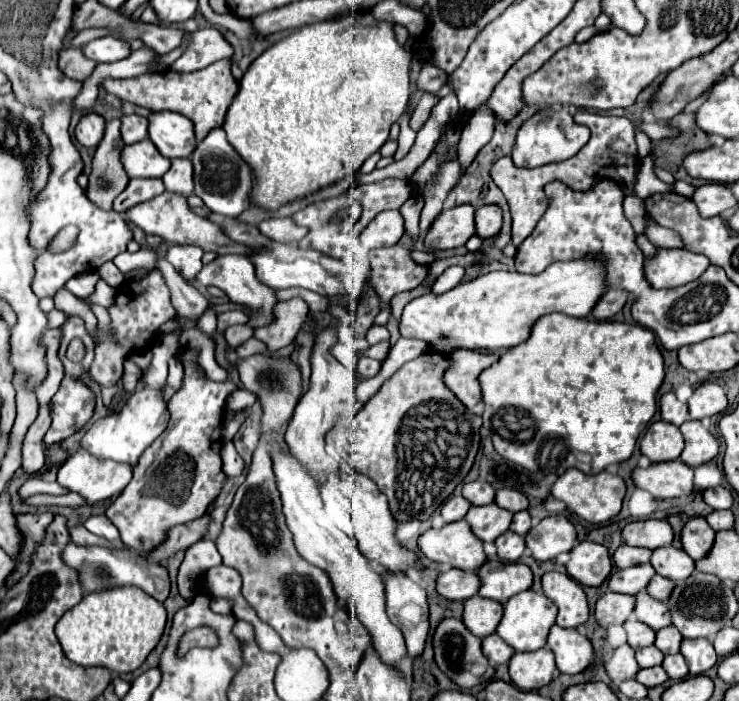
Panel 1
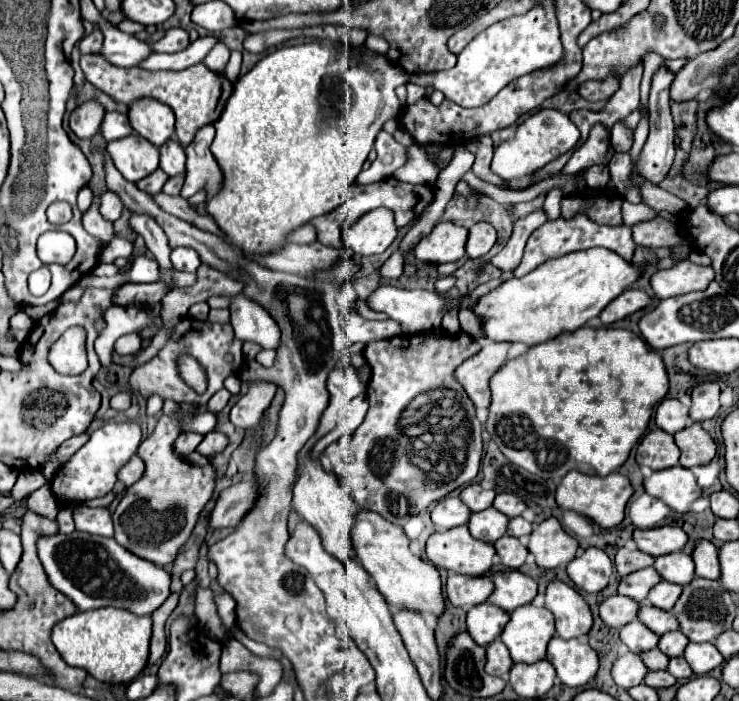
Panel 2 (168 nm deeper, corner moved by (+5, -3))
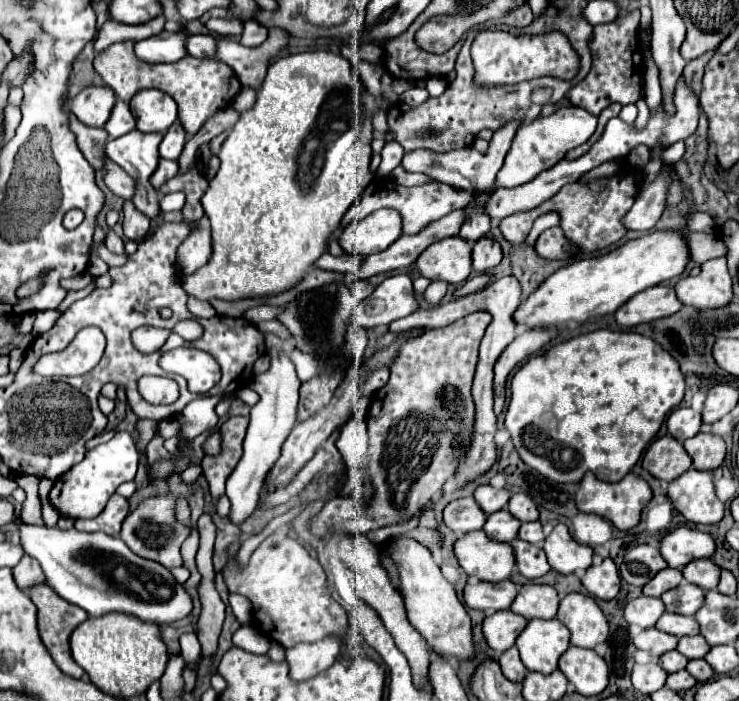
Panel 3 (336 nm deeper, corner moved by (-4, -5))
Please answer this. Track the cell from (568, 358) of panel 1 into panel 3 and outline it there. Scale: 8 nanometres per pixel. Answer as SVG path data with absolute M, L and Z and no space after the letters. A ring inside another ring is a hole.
M596 330L596 332L588 332L582 336L574 336L566 342L554 344L552 348L548 348L542 354L530 356L528 362L524 362L520 366L520 370L514 374L512 378L512 396L510 396L510 404L508 404L508 412L506 412L506 430L512 436L512 442L520 454L520 458L534 470L538 470L544 478L554 480L554 482L580 482L584 478L586 472L594 472L600 480L604 482L618 482L622 480L632 466L640 460L644 448L654 440L654 436L658 434L666 414L670 410L674 410L684 398L684 376L680 372L680 366L676 362L676 358L666 352L660 344L656 344L652 338L634 334L634 332L612 332L612 330Z

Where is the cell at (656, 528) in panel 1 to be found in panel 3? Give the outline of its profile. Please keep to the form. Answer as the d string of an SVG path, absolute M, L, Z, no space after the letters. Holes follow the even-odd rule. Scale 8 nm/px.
M686 526L676 528L662 540L662 556L670 568L682 568L692 560L710 558L714 552L716 544L710 534Z

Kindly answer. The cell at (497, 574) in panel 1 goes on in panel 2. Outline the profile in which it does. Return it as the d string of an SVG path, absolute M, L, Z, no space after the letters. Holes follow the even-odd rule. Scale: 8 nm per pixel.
M519 570L495 572L493 584L495 590L487 602L503 608L505 612L511 612L517 606L531 602L537 594L537 582Z

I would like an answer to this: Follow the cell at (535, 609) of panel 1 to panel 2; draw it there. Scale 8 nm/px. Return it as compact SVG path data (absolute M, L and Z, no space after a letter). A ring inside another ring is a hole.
M523 604L509 614L509 622L503 628L501 640L509 648L515 662L533 664L545 658L547 642L555 634L553 614L547 608L535 608L533 604Z

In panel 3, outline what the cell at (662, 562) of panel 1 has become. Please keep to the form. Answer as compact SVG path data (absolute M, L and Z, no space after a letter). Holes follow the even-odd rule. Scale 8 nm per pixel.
M710 558L706 560L696 560L696 562L690 562L682 568L682 574L688 582L704 588L704 590L712 590L718 586L718 578L720 578L720 572L722 568L716 566Z

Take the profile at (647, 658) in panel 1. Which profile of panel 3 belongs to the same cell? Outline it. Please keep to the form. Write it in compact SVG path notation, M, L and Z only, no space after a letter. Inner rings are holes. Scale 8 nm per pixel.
M670 650L670 652L666 652L666 654L660 656L660 666L662 666L668 674L686 668L686 664L688 664L688 658L682 656L678 650Z

